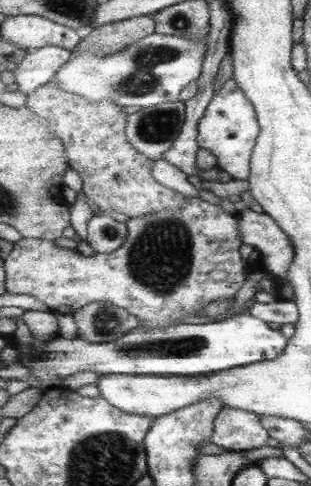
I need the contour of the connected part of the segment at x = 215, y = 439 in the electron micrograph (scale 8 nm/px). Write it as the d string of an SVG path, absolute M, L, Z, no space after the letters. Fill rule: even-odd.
M226 407L215 420L211 443L227 451L245 452L267 446L269 438L270 431L263 425L262 416Z

